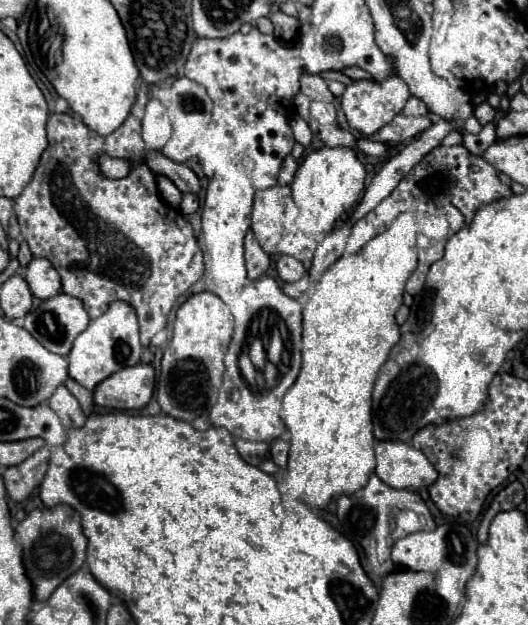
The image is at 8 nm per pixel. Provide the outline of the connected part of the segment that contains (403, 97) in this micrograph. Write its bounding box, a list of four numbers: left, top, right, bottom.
[340,77,410,135]

